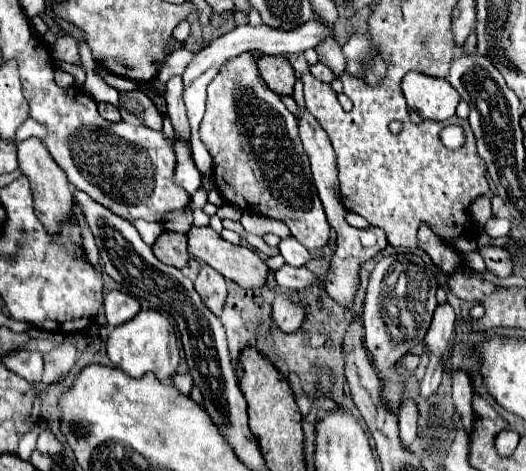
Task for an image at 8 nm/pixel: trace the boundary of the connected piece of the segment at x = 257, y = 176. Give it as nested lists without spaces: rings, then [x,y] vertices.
[[[243,52],[223,64],[219,74],[207,88],[207,110],[201,122],[201,140],[213,158],[213,182],[223,200],[243,208],[245,212],[263,214],[267,218],[283,220],[291,234],[307,248],[321,250],[329,242],[329,222],[323,204],[315,192],[311,180],[311,168],[307,164],[307,152],[299,144],[299,128],[293,114],[285,108],[279,94],[267,88],[259,76],[255,56]]]

